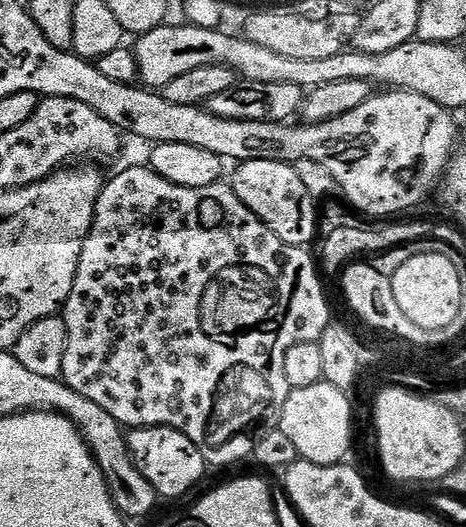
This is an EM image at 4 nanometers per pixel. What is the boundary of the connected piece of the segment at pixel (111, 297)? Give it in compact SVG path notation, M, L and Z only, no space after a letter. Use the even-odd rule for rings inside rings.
M149 167L121 170L112 181L110 178L104 184L97 199L95 218L81 251L77 279L61 310L67 328L61 379L77 395L81 395L89 403L97 403L97 407L101 407L103 414L110 417L116 426L127 425L128 430L169 427L181 431L198 449L203 450L203 459L208 466L235 465L246 457L250 458L261 439L265 439L265 435L278 426L282 408L285 407L292 387L289 379L253 379L253 383L245 383L243 387L243 383L239 383L243 375L243 363L249 363L255 369L275 367L273 371L277 371L281 369L281 363L285 363L285 355L289 355L289 351L297 347L297 343L318 342L332 324L331 309L327 306L327 293L323 290L322 279L319 278L320 270L317 268L316 258L314 261L307 252L306 248L282 241L259 216L249 211L249 207L245 207L245 203L241 203L230 184L177 187L177 183L161 179L161 175L157 175Z

